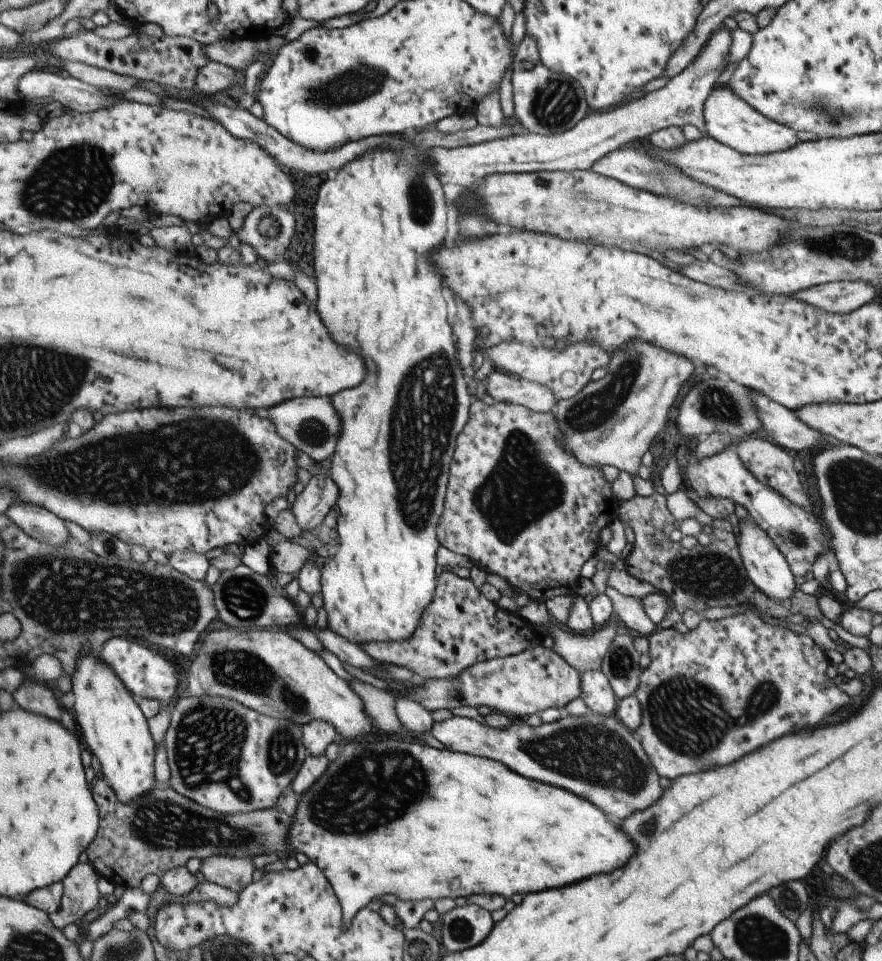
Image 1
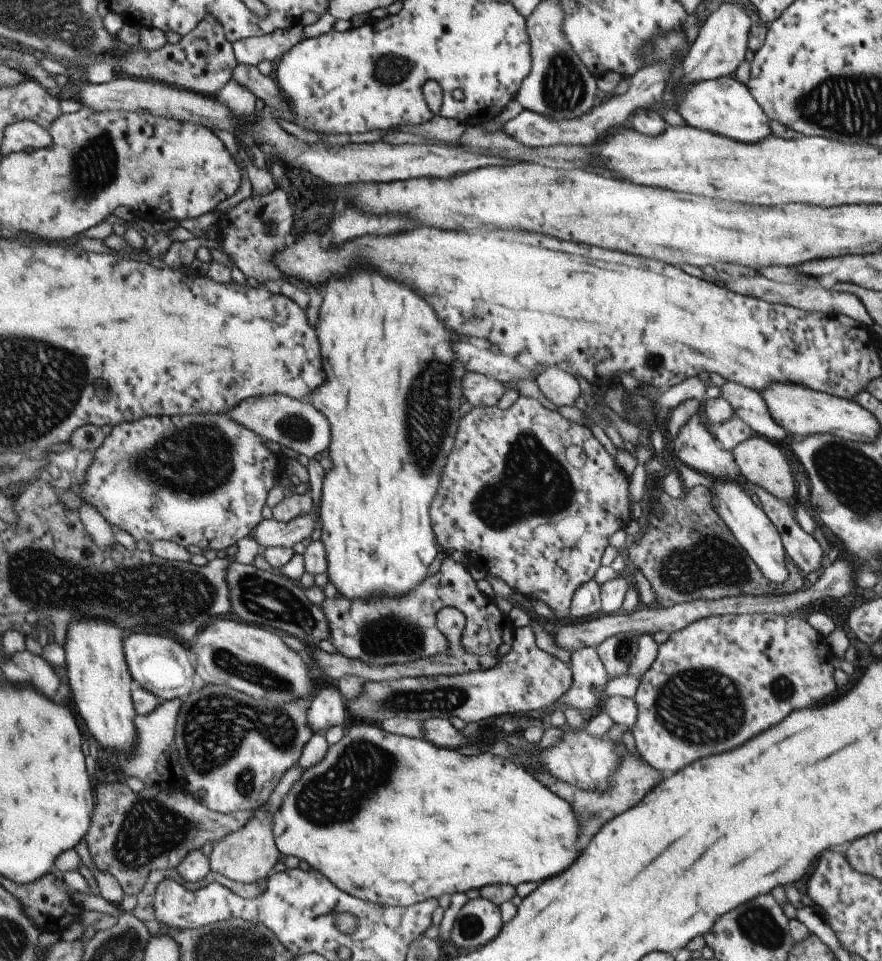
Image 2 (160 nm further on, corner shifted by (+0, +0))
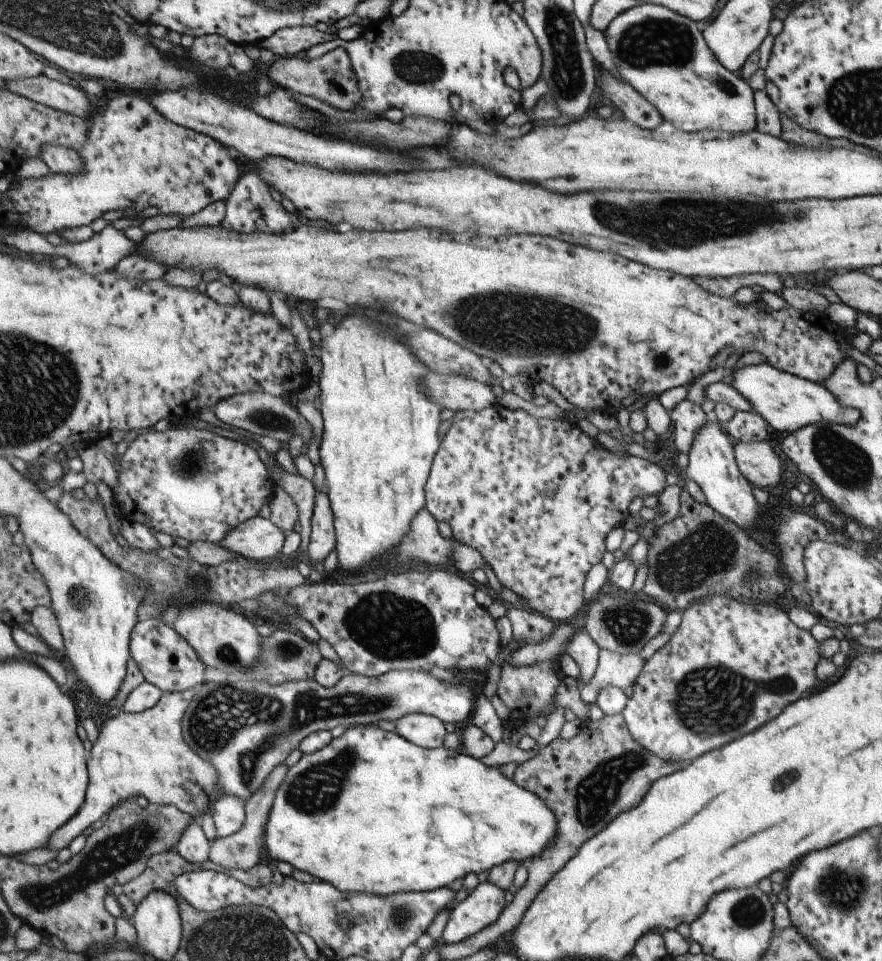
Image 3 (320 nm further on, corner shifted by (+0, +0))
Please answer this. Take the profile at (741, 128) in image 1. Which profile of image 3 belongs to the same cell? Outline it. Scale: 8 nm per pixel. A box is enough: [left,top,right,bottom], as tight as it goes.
[604,4,754,135]

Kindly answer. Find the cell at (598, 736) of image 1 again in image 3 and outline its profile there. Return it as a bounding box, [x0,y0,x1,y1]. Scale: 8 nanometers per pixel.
[393,713,445,749]

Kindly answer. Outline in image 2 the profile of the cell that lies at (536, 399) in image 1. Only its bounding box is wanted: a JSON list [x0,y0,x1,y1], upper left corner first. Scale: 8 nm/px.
[460,371,505,407]

